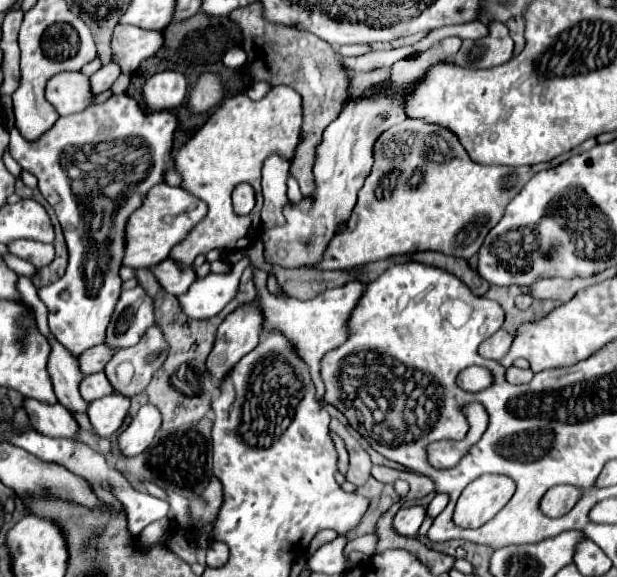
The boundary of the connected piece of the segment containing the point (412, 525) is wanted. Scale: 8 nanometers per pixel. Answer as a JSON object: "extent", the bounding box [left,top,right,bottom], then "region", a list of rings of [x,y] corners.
{"extent":[393,507,425,537],"region":[[[401,507],[393,517],[393,529],[403,537],[415,537],[423,519],[425,507]]]}

